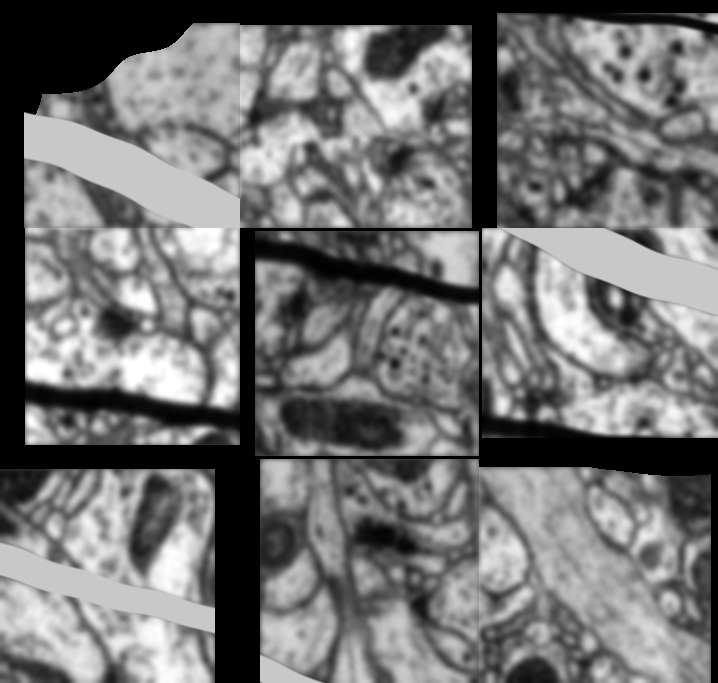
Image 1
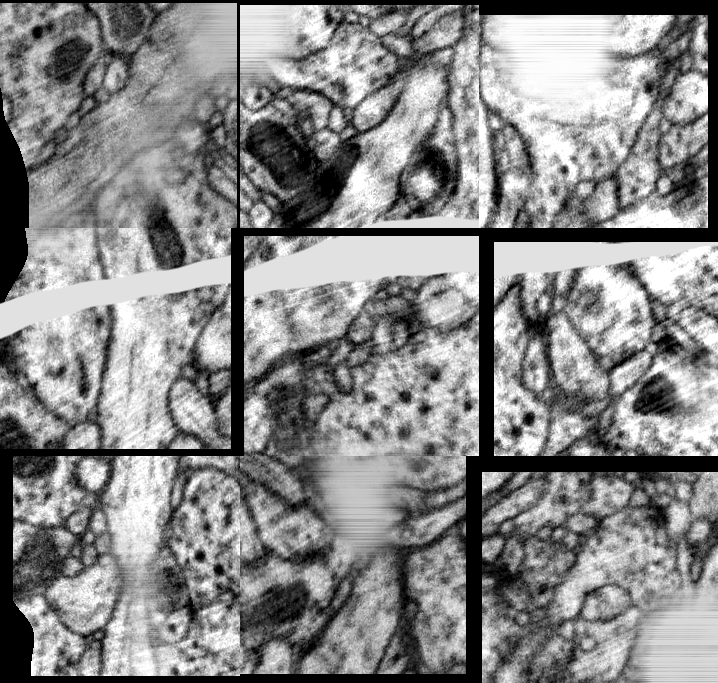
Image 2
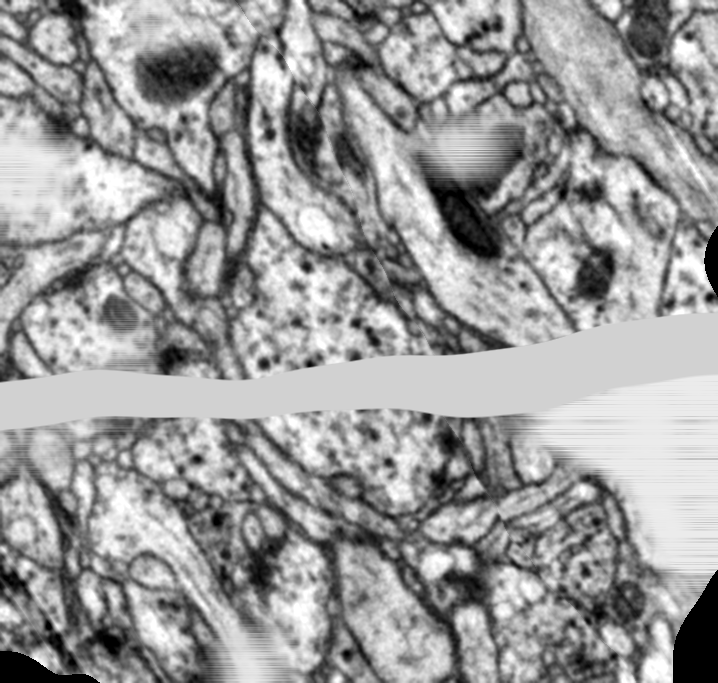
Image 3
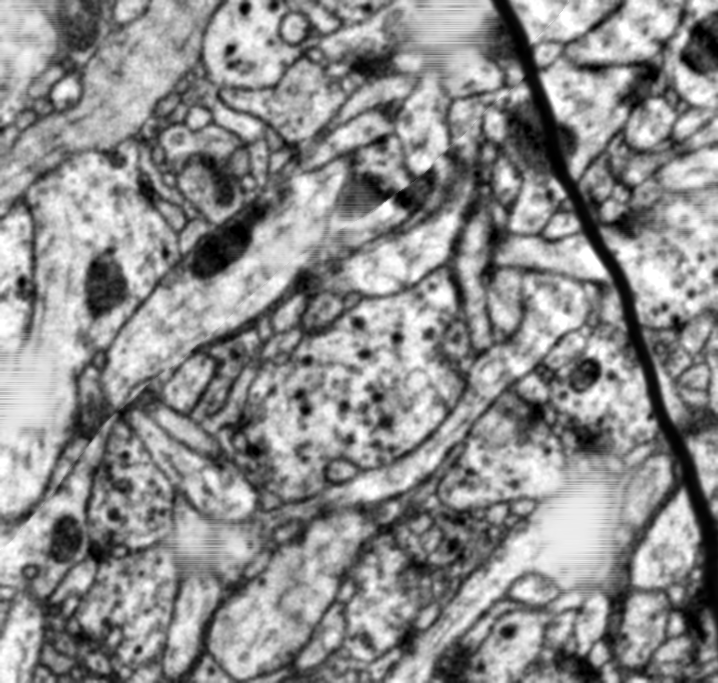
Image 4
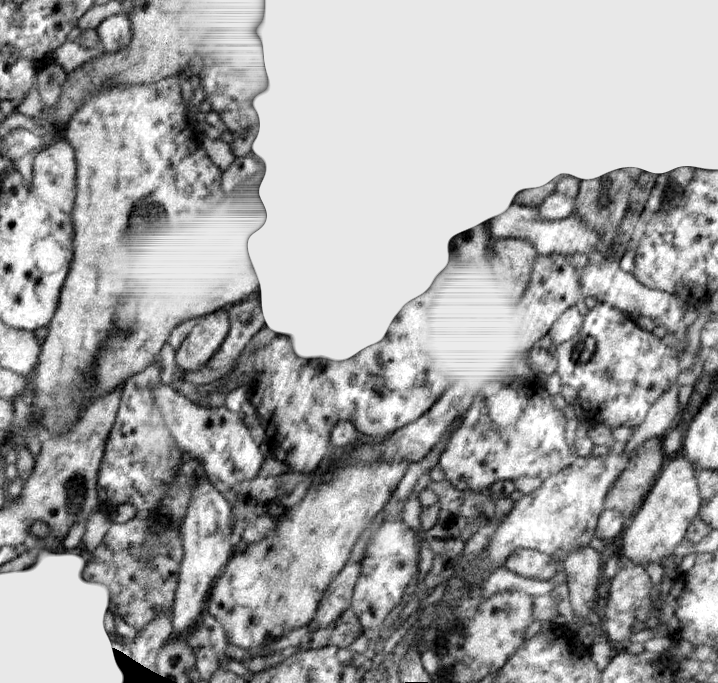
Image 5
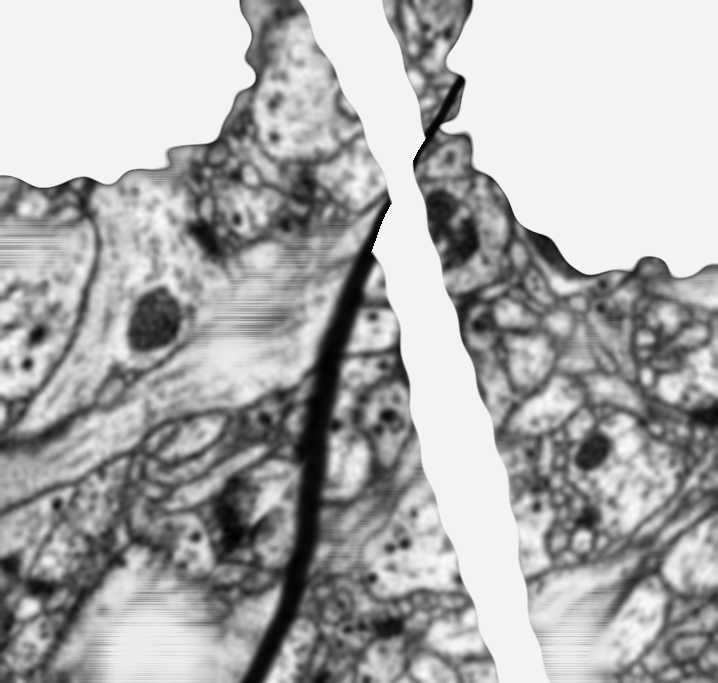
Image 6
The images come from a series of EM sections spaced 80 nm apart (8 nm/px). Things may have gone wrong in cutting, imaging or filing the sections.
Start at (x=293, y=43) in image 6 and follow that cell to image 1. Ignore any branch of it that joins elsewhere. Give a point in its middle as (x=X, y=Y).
(x=489, y=554)

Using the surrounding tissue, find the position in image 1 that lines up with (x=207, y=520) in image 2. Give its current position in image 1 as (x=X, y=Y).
(x=433, y=335)

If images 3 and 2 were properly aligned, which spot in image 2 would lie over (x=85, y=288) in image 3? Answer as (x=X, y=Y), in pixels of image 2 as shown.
(x=684, y=367)

